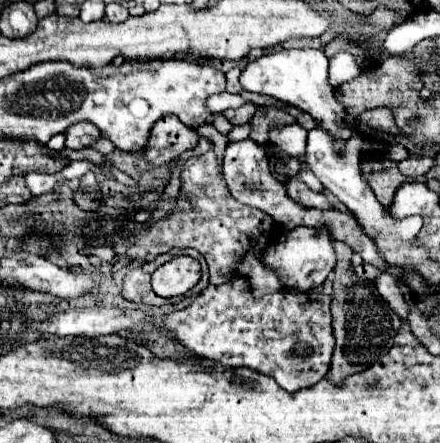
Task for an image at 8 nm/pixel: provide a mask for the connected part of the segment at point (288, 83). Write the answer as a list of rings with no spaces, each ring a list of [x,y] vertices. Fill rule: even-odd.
[[[283,49],[277,53],[263,55],[249,63],[241,73],[241,87],[259,95],[275,97],[283,103],[299,107],[315,117],[321,129],[329,131],[337,141],[347,139],[353,131],[343,123],[345,109],[335,101],[333,87],[327,77],[327,57],[321,49]]]

